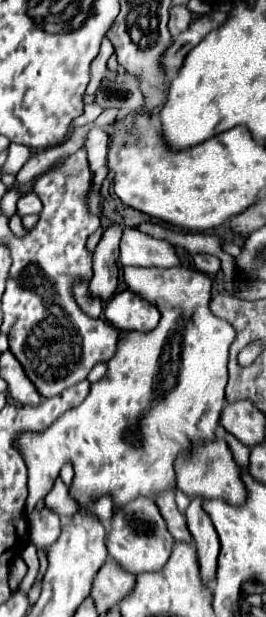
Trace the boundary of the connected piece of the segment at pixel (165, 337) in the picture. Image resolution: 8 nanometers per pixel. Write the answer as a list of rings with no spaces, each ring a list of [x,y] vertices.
[[[130,266],[124,268],[124,282],[132,292],[140,294],[160,310],[158,328],[148,333],[131,331],[122,334],[118,350],[108,362],[108,374],[100,382],[92,384],[88,398],[80,406],[62,414],[50,428],[46,428],[46,432],[22,432],[18,436],[16,448],[22,452],[28,466],[28,514],[52,490],[64,464],[72,464],[74,468],[76,476],[70,486],[70,494],[82,502],[82,506],[90,506],[100,496],[110,496],[114,508],[122,508],[138,496],[154,500],[160,492],[176,488],[176,458],[216,438],[220,412],[224,408],[224,386],[228,380],[228,350],[236,332],[232,324],[212,316],[208,308],[212,288],[210,278],[186,266]]]

